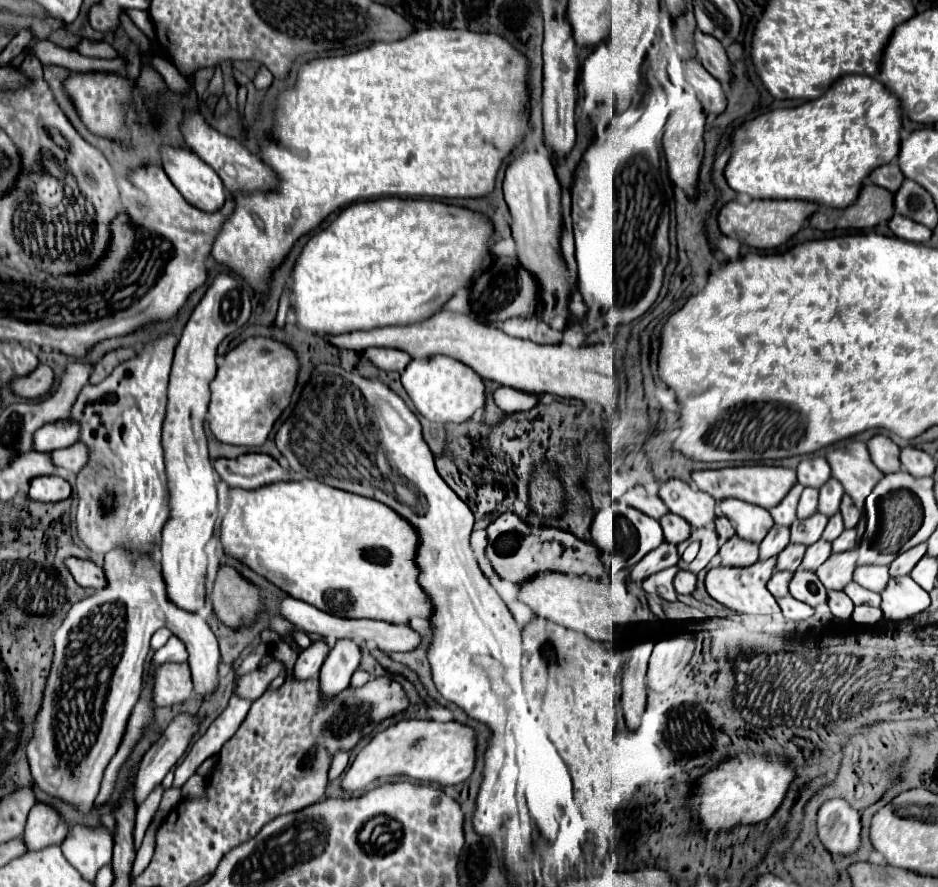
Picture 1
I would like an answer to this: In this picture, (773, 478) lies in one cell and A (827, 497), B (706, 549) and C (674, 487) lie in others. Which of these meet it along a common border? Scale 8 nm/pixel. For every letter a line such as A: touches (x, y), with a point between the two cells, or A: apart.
A: apart
B: apart
C: touches (704, 492)

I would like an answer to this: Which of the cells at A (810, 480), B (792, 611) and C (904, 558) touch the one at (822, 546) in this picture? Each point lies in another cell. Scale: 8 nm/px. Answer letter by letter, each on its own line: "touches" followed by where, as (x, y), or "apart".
A: apart
B: apart
C: apart

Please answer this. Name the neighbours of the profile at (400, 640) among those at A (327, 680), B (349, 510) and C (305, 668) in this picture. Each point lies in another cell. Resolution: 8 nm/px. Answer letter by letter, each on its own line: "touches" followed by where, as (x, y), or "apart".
A: touches (348, 638)
B: touches (342, 616)
C: touches (326, 640)

